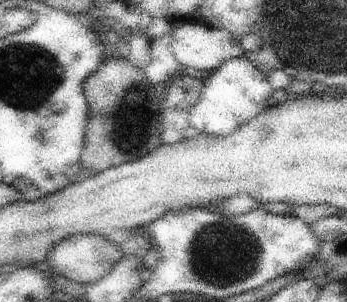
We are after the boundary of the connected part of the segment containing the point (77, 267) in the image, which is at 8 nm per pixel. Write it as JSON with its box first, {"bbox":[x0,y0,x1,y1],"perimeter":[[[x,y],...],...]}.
{"bbox":[47,234,125,285],"perimeter":[[[93,234],[72,236],[66,238],[63,242],[59,242],[49,252],[47,261],[55,268],[55,272],[63,274],[69,280],[87,285],[103,280],[123,257],[125,257],[125,254],[123,254],[119,244],[109,241],[105,236]]]}

